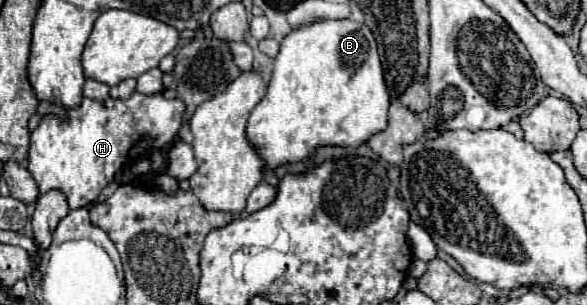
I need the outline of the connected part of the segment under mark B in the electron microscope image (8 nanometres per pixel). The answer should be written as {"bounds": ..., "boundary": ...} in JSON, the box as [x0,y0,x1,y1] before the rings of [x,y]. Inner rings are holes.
{"bounds":[246,19,390,171],"boundary":[[[326,19],[298,31],[294,29],[282,39],[266,95],[248,117],[246,137],[262,159],[264,171],[274,171],[280,165],[310,159],[318,147],[360,147],[374,133],[384,131],[388,107],[390,95],[368,25],[352,19]]]}

